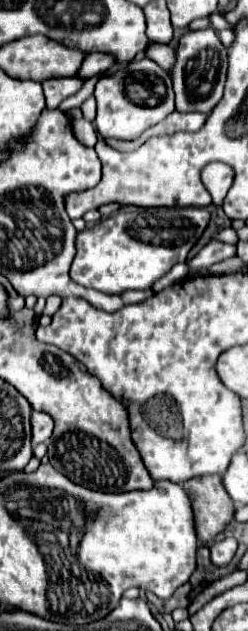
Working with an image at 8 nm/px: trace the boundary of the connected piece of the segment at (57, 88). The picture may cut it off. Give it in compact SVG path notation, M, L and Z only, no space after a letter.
M76 77L52 79L52 81L44 81L42 87L44 87L44 95L46 95L46 106L48 109L56 109L66 97L74 95L82 87L82 81Z

